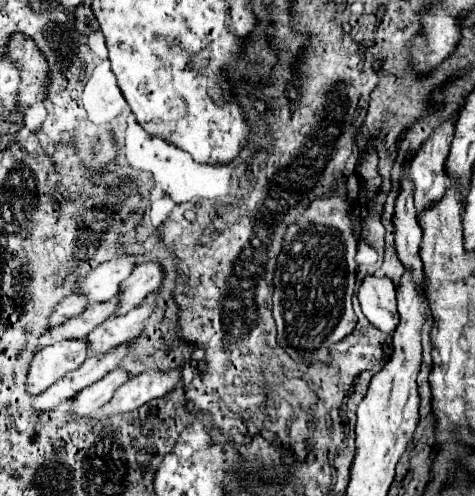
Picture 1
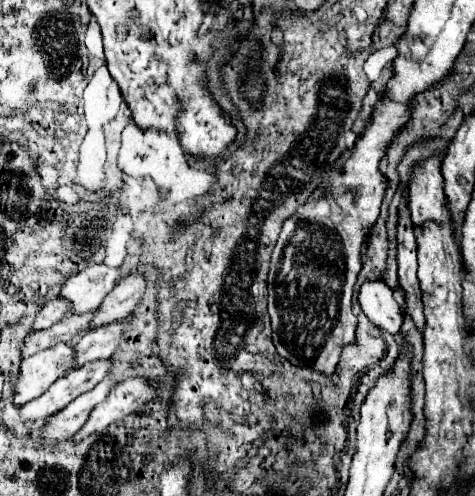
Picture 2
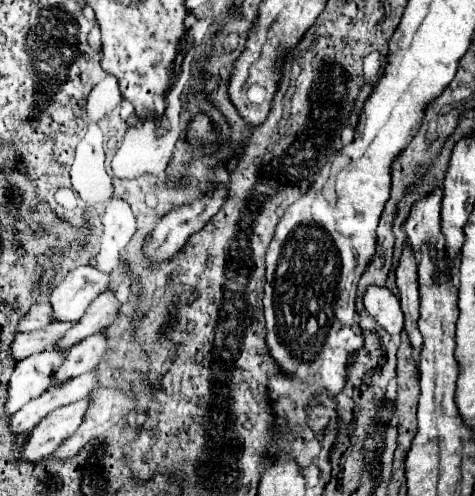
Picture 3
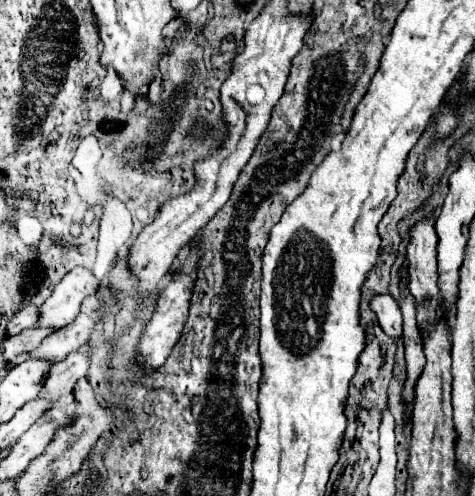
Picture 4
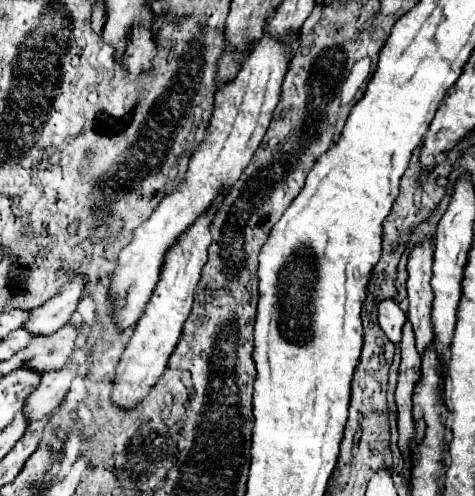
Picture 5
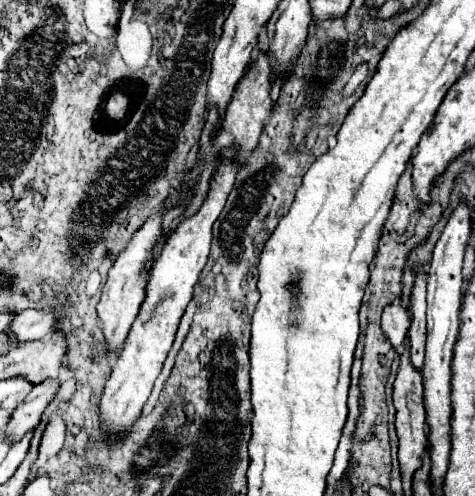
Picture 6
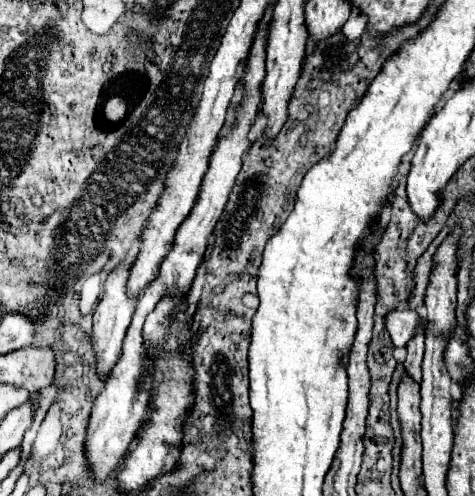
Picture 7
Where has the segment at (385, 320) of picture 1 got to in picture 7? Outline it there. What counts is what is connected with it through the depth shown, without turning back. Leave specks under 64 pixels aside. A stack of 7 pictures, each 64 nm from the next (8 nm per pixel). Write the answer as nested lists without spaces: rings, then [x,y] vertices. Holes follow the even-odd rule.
[[[404,308],[404,310],[394,310],[386,316],[386,330],[390,332],[390,338],[394,346],[406,346],[412,336],[416,336],[418,328],[426,328],[428,320],[420,318],[418,312]]]

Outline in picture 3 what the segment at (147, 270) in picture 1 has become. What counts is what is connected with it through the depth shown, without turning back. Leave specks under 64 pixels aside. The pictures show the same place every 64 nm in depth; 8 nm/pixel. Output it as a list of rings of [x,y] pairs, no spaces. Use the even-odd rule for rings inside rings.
[[[102,292],[88,306],[88,312],[78,320],[78,324],[74,324],[60,340],[56,340],[54,348],[58,348],[60,352],[66,352],[70,346],[78,344],[80,340],[104,330],[104,326],[108,326],[116,320],[118,308],[120,308],[120,302],[116,300],[114,292]]]

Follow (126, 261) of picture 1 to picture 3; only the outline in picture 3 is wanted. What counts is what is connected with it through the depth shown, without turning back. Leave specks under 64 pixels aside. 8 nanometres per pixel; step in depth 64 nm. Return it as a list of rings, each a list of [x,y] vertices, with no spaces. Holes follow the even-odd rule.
[[[78,266],[52,290],[52,322],[76,322],[86,308],[106,290],[110,276],[94,266]]]

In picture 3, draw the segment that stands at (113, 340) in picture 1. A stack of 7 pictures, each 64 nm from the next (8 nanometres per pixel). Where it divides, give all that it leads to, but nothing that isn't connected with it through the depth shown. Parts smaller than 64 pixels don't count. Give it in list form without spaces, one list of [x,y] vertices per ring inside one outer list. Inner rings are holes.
[[[100,332],[100,334],[94,334],[94,336],[88,336],[86,340],[82,340],[80,344],[72,346],[68,352],[66,352],[66,358],[64,362],[60,364],[60,368],[54,372],[54,386],[60,386],[88,370],[94,370],[96,364],[102,360],[106,352],[106,334]]]

